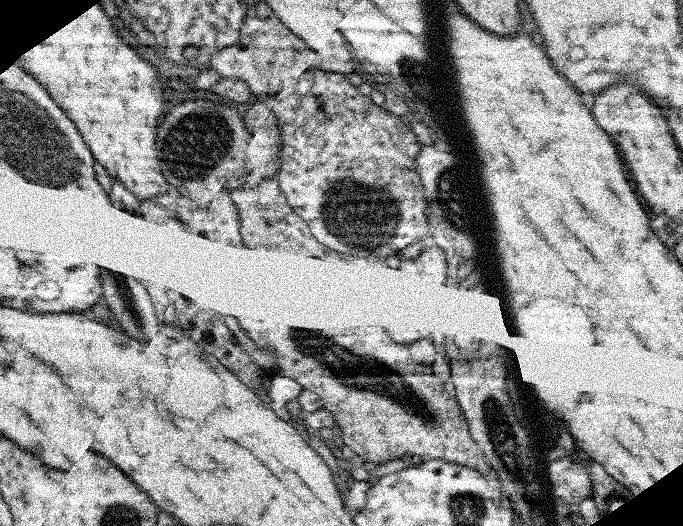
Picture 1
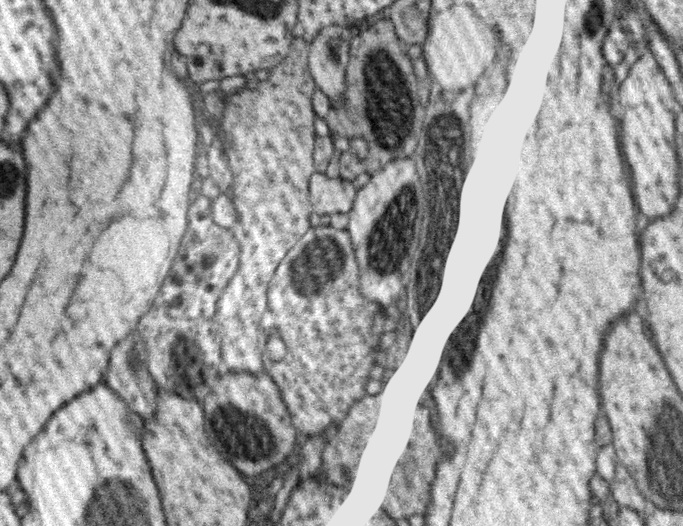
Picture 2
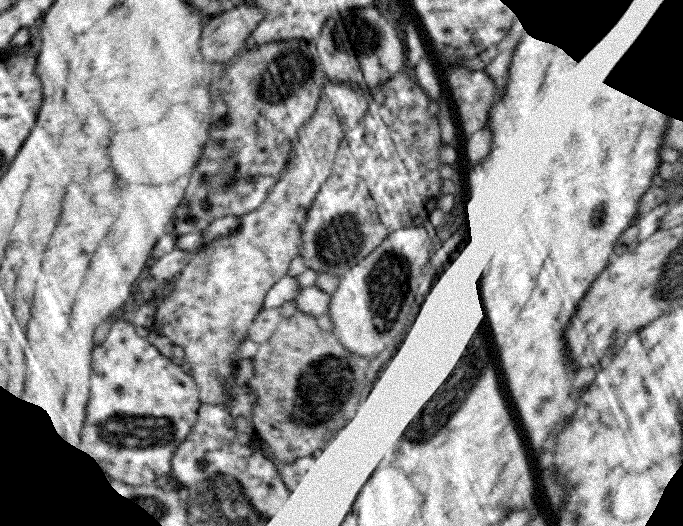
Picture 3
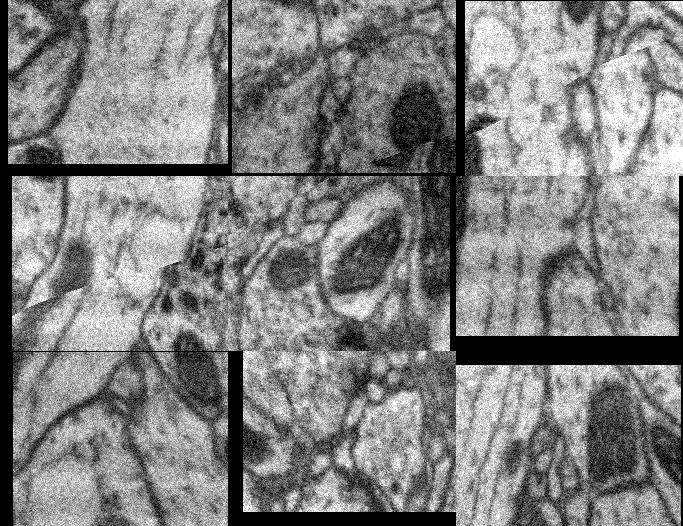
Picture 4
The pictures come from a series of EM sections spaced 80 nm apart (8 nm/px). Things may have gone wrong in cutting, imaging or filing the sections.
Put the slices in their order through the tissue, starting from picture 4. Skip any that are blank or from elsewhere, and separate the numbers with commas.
4, 3, 2, 1

